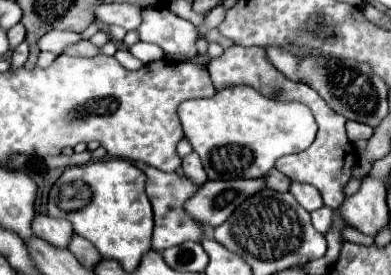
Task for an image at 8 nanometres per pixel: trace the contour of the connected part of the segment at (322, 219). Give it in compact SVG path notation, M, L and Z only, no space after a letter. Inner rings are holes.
M323 206L311 212L310 215L314 228L325 235L332 224L333 210L327 206Z

